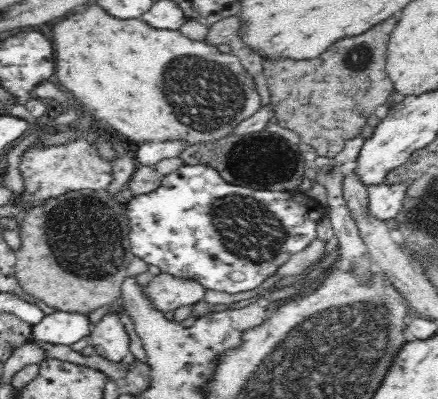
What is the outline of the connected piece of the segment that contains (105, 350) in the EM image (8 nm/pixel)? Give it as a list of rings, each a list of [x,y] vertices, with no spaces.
[[[107,313],[97,324],[92,325],[89,336],[92,339],[97,355],[103,356],[108,362],[113,362],[113,364],[122,364],[126,360],[125,357],[131,354],[129,345],[132,341],[129,338],[129,334],[125,331],[125,324],[125,320],[119,314]]]

